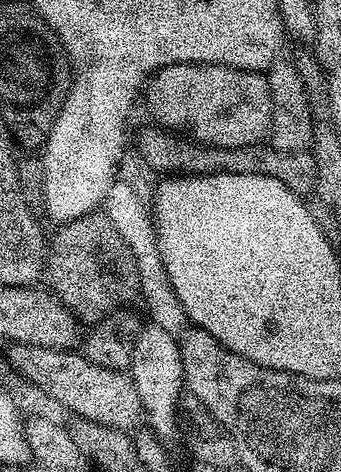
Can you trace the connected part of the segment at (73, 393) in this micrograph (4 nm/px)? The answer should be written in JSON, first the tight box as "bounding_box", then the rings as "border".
{"bounding_box":[19,345,146,433],"border":[[[32,345],[26,352],[28,359],[22,365],[23,370],[19,375],[24,380],[31,381],[53,400],[69,407],[72,414],[128,433],[142,426],[146,414],[145,404],[130,374],[99,366],[74,350]]]}

